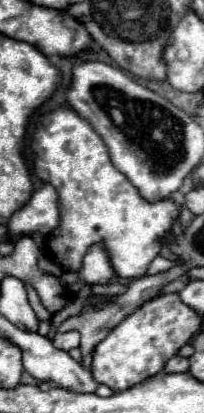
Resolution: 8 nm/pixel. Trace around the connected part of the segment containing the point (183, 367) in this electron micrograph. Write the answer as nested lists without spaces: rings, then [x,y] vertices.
[[[174,355],[166,367],[164,367],[166,373],[186,373],[188,371],[188,359],[182,357],[182,355]]]

